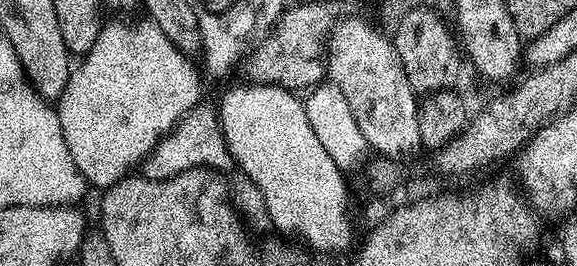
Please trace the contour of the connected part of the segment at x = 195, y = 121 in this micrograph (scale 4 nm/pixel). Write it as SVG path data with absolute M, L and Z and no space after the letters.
M200 102L155 145L145 159L145 175L150 180L168 180L190 168L232 167L233 153L227 135L219 124L219 114L214 103Z

